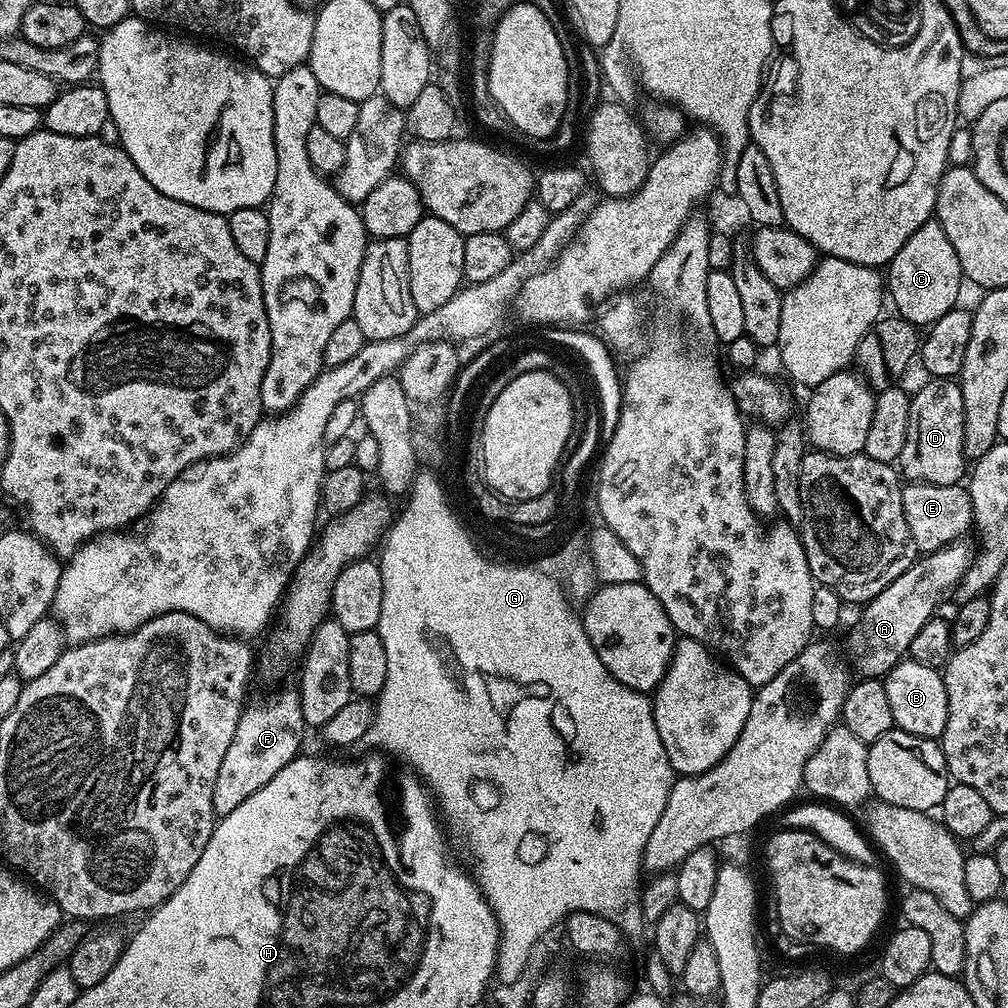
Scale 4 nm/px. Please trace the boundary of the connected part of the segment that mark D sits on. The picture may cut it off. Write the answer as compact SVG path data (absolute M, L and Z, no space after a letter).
M932 378L927 382L912 396L910 426L906 430L906 446L902 446L898 471L905 481L914 484L954 486L966 476L962 390L952 378Z

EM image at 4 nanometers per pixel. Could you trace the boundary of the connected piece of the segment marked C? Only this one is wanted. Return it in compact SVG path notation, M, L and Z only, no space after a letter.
M935 218L918 226L918 230L906 238L906 246L902 246L902 250L898 250L898 254L894 254L892 261L886 265L886 292L890 304L905 320L917 326L931 326L935 320L942 318L942 314L957 307L960 284L964 283L958 254L954 254L954 246L950 246L946 230L942 230Z

